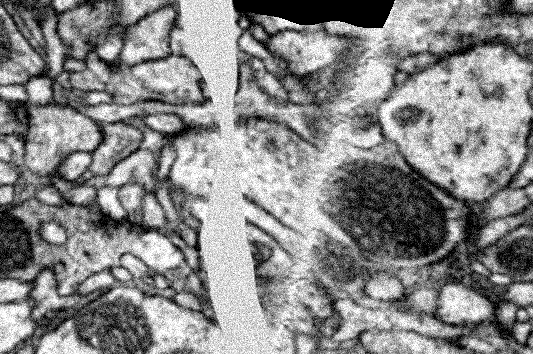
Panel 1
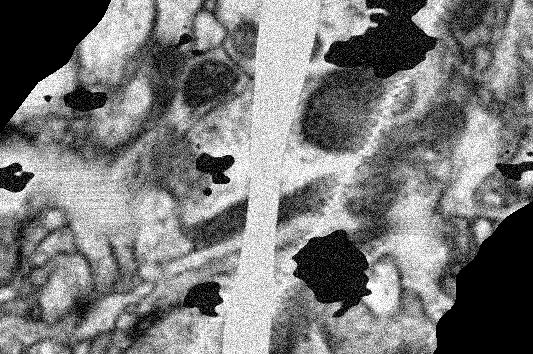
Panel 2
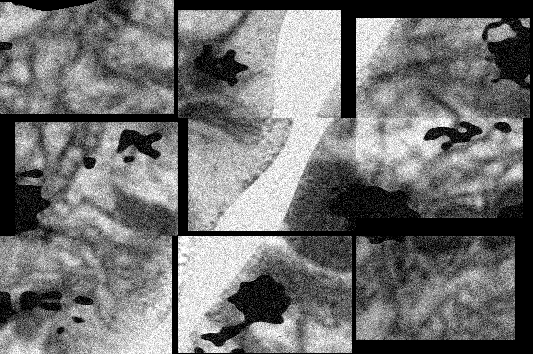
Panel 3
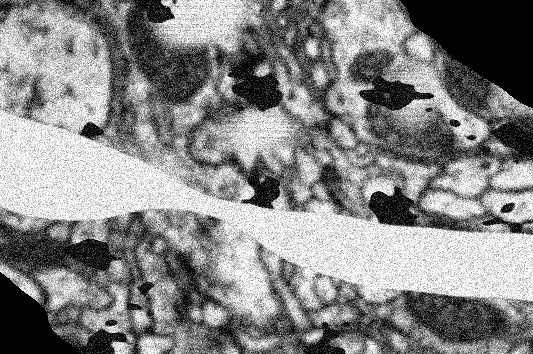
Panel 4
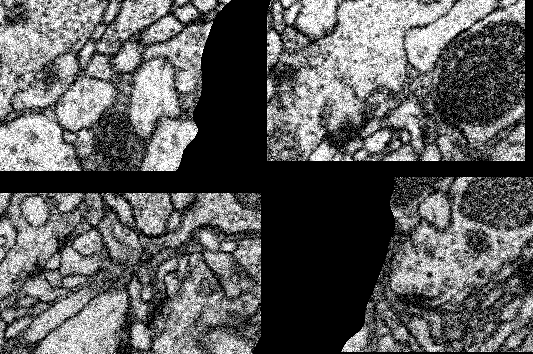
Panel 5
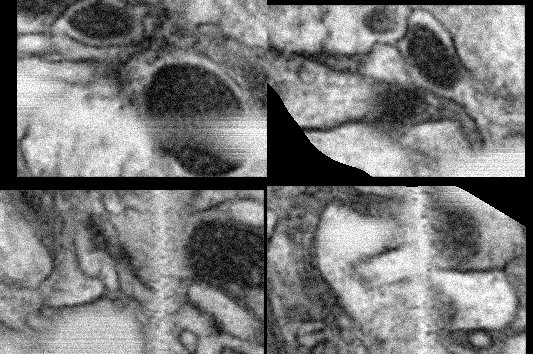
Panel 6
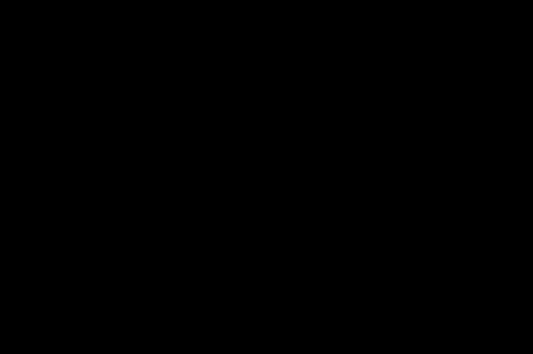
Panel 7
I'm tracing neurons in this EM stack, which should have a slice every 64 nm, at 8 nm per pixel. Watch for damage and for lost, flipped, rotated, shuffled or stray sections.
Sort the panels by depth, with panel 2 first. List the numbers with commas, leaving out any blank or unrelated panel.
2, 3, 6, 1, 5, 4

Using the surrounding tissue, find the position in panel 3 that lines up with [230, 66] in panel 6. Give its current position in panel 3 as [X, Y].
[342, 288]

